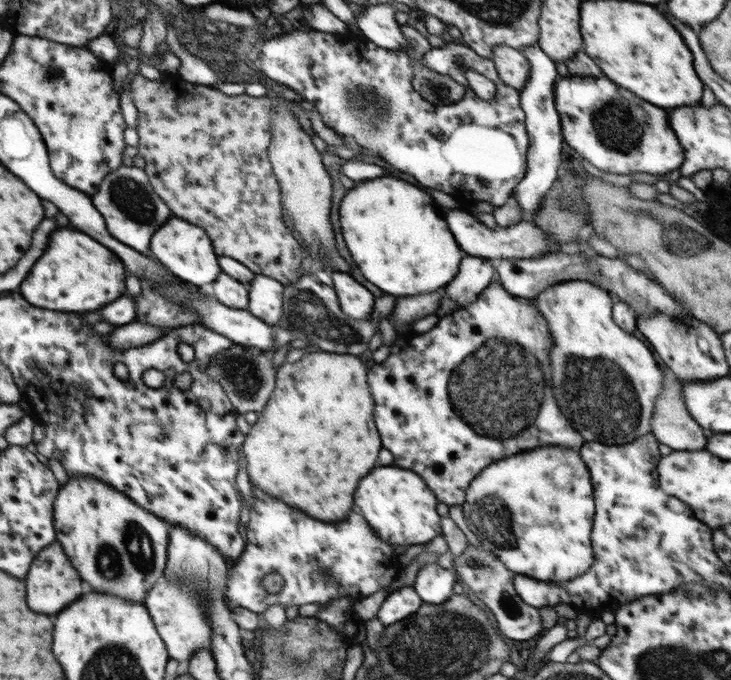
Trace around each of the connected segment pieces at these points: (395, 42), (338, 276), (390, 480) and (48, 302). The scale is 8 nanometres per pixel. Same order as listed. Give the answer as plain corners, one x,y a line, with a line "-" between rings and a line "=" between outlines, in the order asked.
376,4
358,12
355,20
362,35
371,43
386,50
400,50
406,46
406,37
402,35
394,14
392,4
=
334,271
331,273
333,289
342,306
342,312
354,320
364,320
374,310
374,296
362,284
358,284
350,273
=
396,466
374,468
364,480
360,480
354,492
354,504
360,508
376,536
390,546
426,545
441,534
441,516
436,514
438,500
416,472
404,472
=
58,228
50,234
48,248
32,266
20,286
20,292
24,292
24,299
38,308
83,314
98,311
108,302
116,300
126,290
124,280
126,268
112,250
80,230

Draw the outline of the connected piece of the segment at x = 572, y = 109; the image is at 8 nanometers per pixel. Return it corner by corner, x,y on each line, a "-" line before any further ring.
561,76
554,86
563,140
605,173
666,175
683,166
685,152
669,126
668,112
602,76

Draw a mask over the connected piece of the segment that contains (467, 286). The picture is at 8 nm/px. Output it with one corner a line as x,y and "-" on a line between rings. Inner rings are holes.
467,255
460,262
458,274
448,284
446,294
458,309
472,304
478,295
492,282
496,262
478,256

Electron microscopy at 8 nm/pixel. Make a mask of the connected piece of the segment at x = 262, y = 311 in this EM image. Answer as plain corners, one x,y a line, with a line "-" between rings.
256,275
248,287
247,309
266,324
277,326
284,314
285,286
269,276

